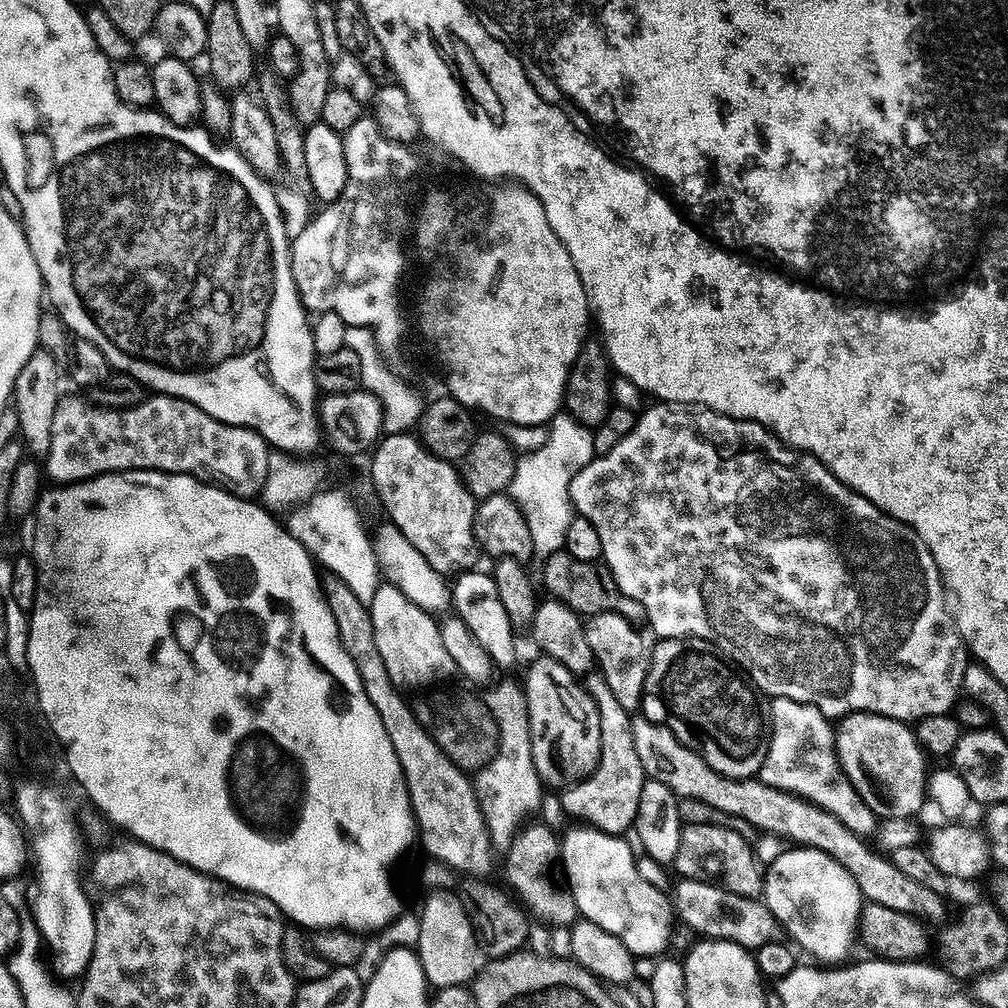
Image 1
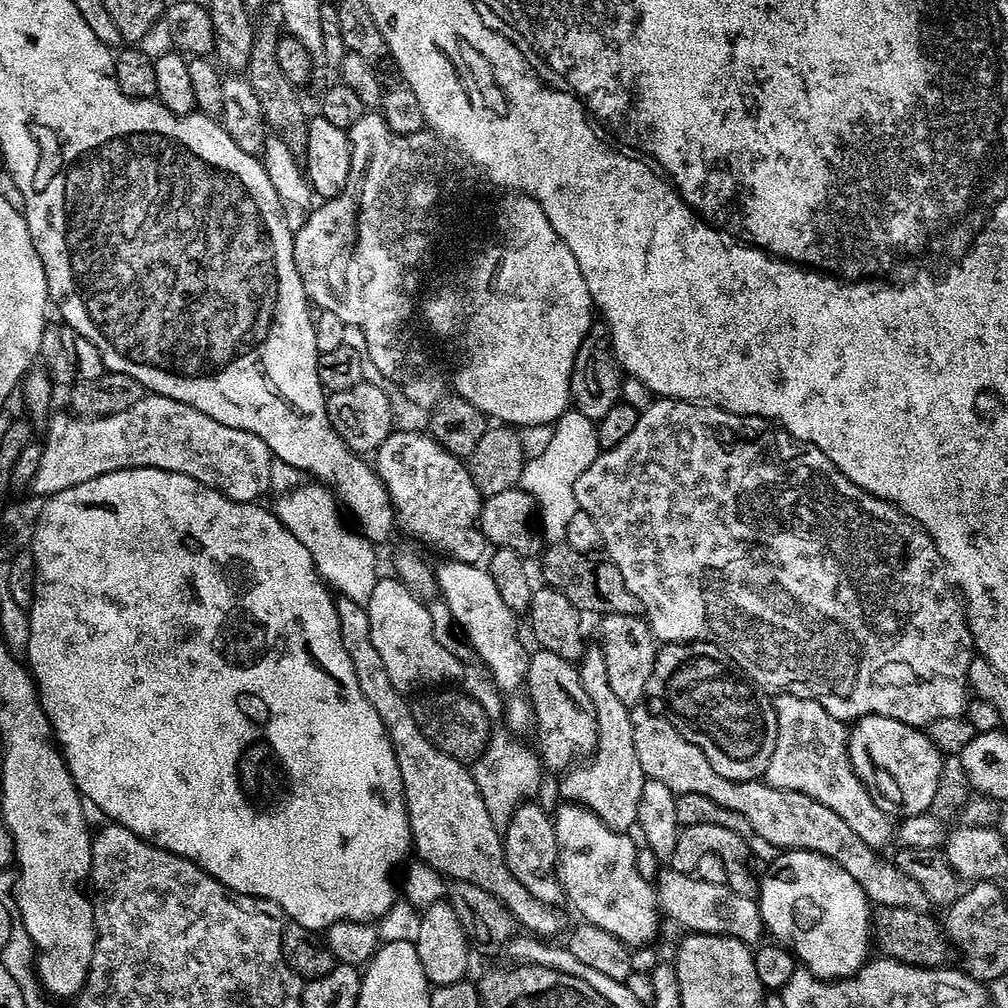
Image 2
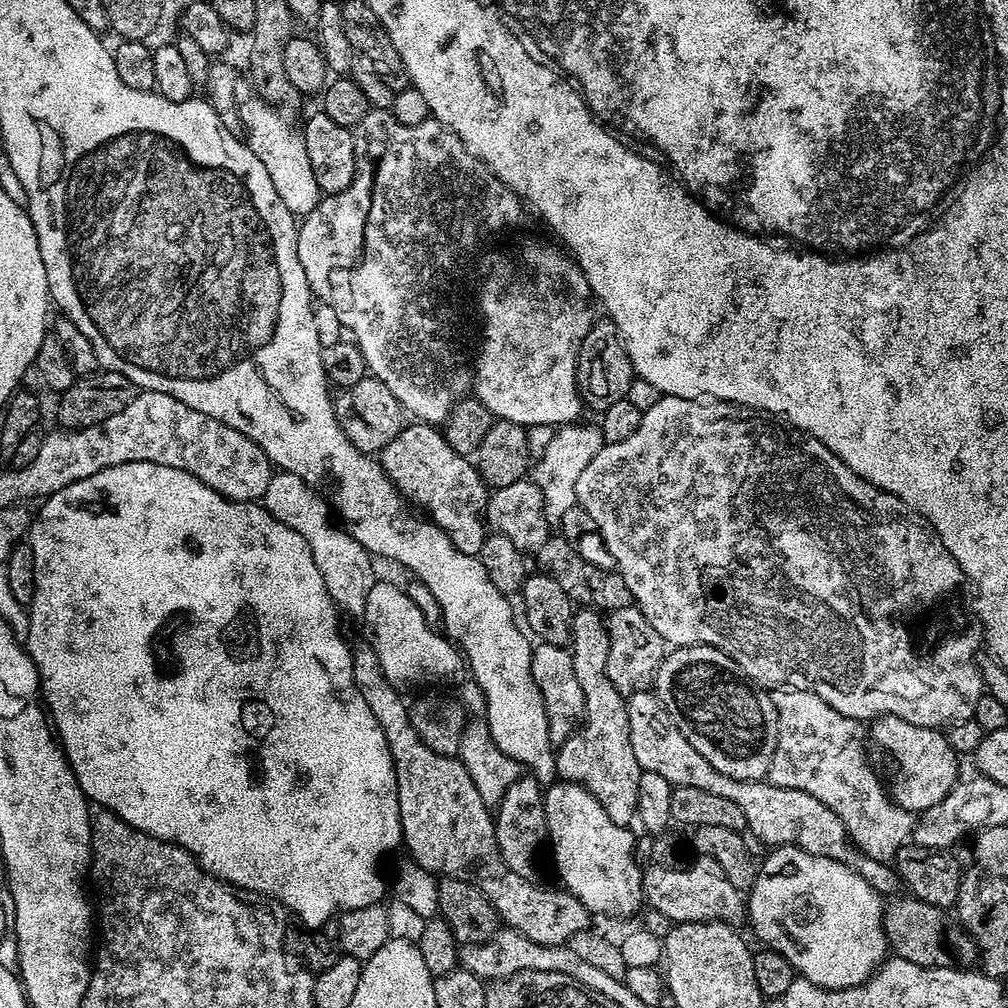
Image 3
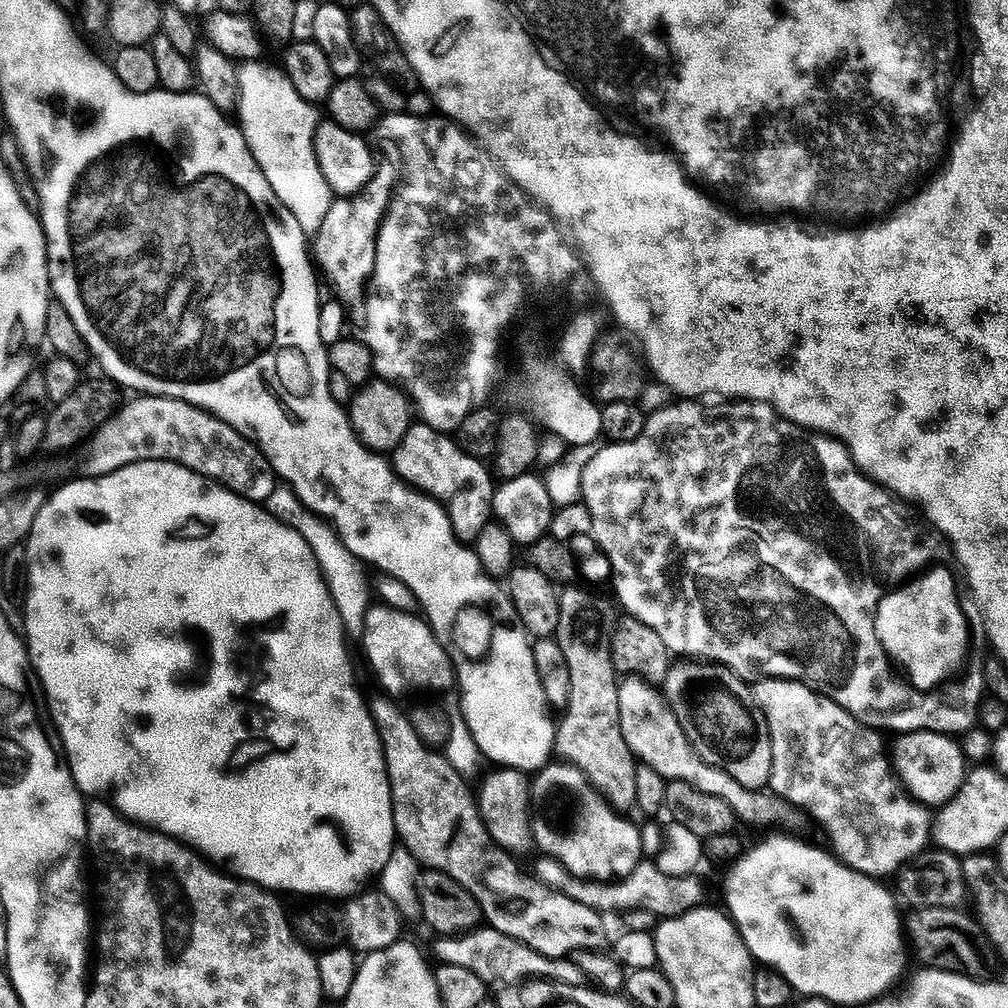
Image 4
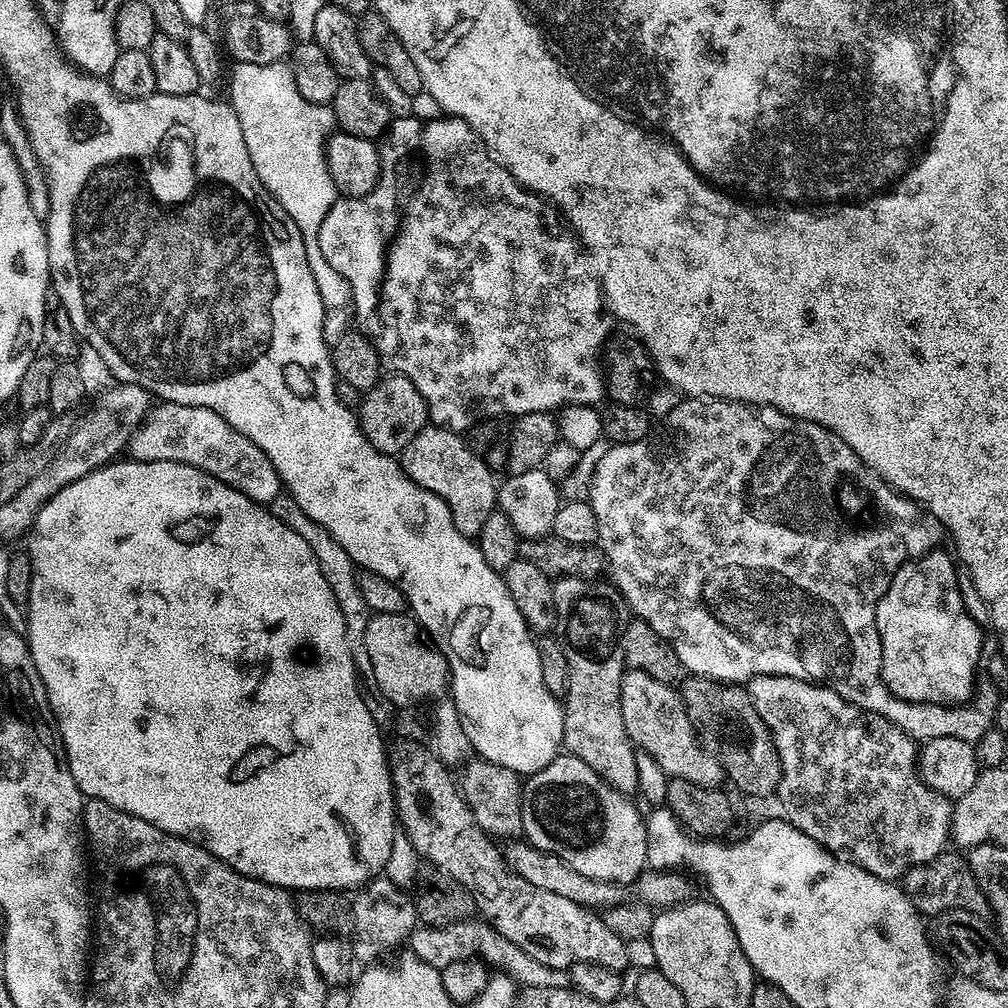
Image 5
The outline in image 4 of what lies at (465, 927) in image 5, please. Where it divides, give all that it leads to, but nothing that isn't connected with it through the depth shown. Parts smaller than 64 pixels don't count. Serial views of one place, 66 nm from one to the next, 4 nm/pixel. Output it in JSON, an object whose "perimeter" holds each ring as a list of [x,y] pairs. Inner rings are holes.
{"perimeter":[[[487,926],[474,928],[459,936],[445,936],[437,939],[436,957],[445,964],[462,966],[466,970],[474,970],[478,978],[482,978],[485,986],[511,986],[529,978],[541,980],[557,980],[563,984],[584,984],[586,977],[571,958],[559,956],[550,958],[546,954],[538,954],[538,950],[530,950],[522,942],[502,934]]]}

